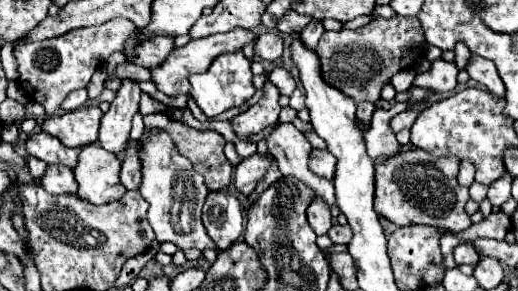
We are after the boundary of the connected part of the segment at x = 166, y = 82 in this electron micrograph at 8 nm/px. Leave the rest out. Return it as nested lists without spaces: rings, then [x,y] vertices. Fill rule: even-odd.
[[[233,29],[229,33],[221,33],[221,35],[211,35],[211,37],[203,37],[203,39],[191,39],[185,47],[175,47],[173,53],[167,57],[167,61],[155,69],[151,69],[153,75],[153,83],[157,85],[157,89],[161,89],[167,95],[177,95],[177,93],[189,93],[191,85],[189,85],[189,77],[195,73],[203,73],[207,71],[207,67],[223,53],[235,53],[241,51],[247,43],[251,43],[255,39],[255,33],[249,29]]]

